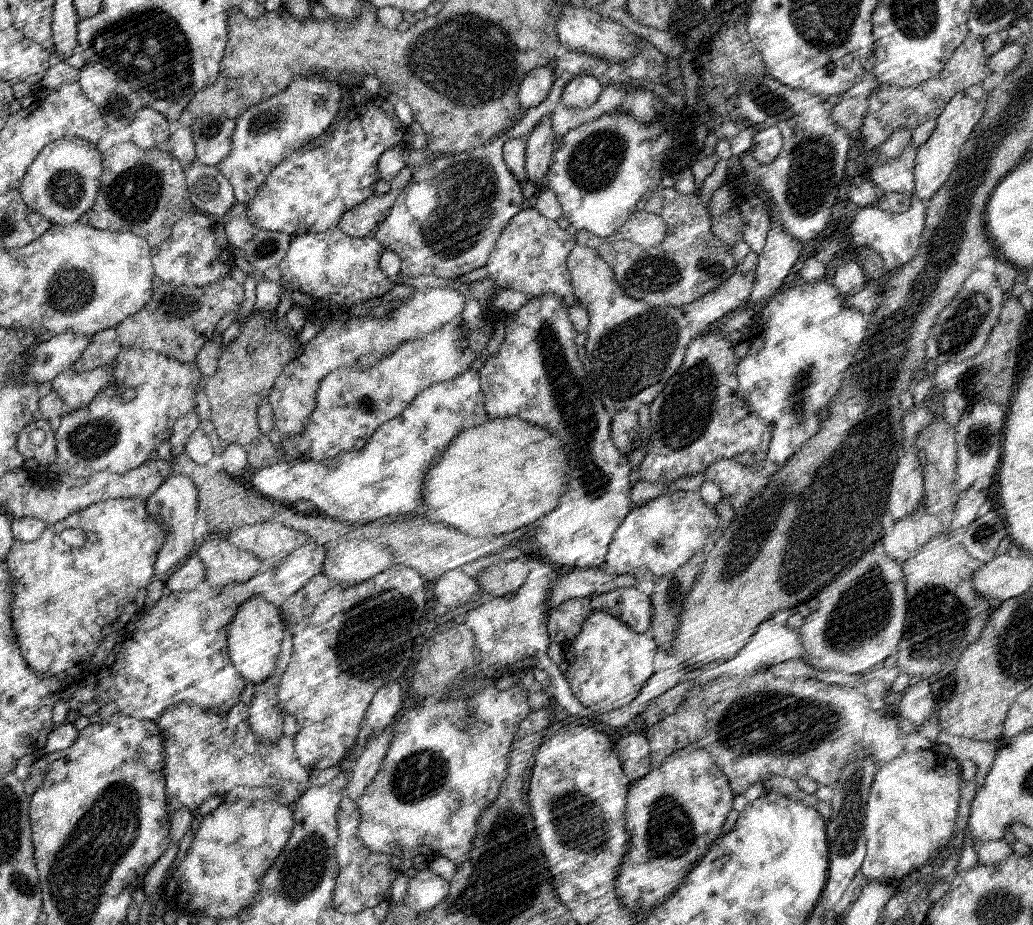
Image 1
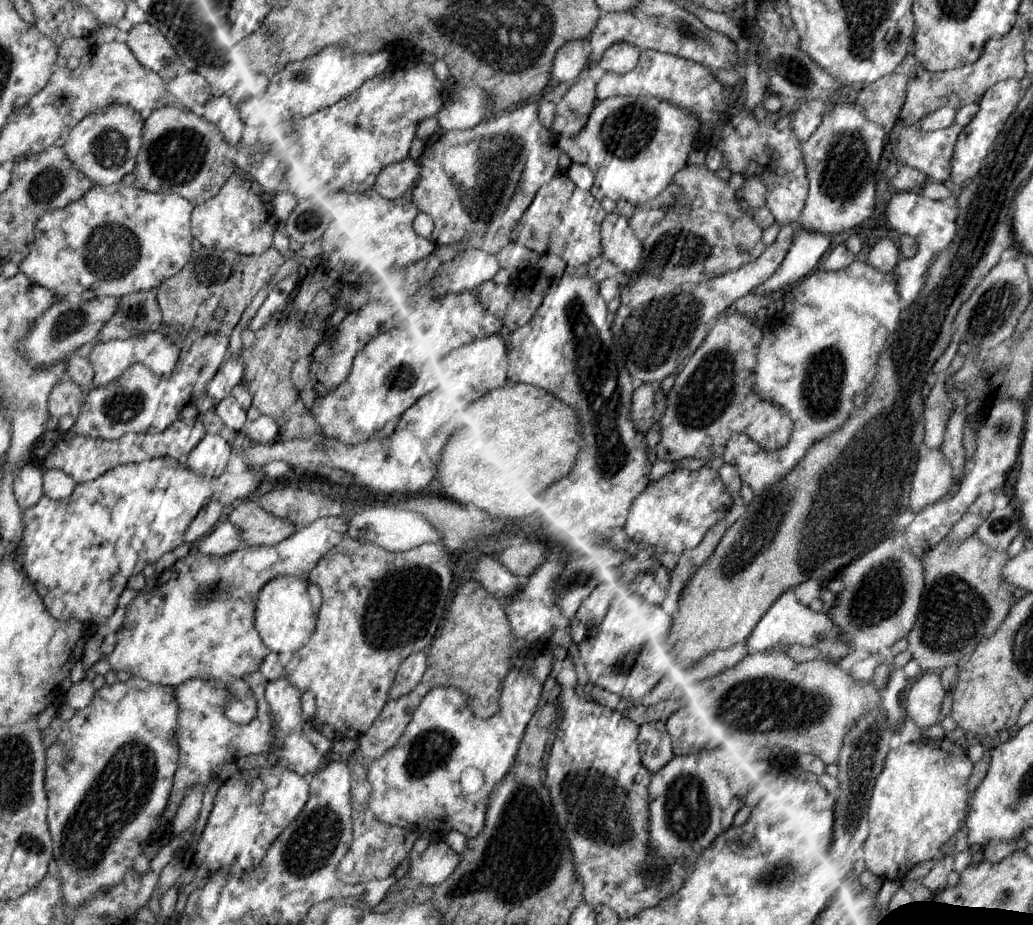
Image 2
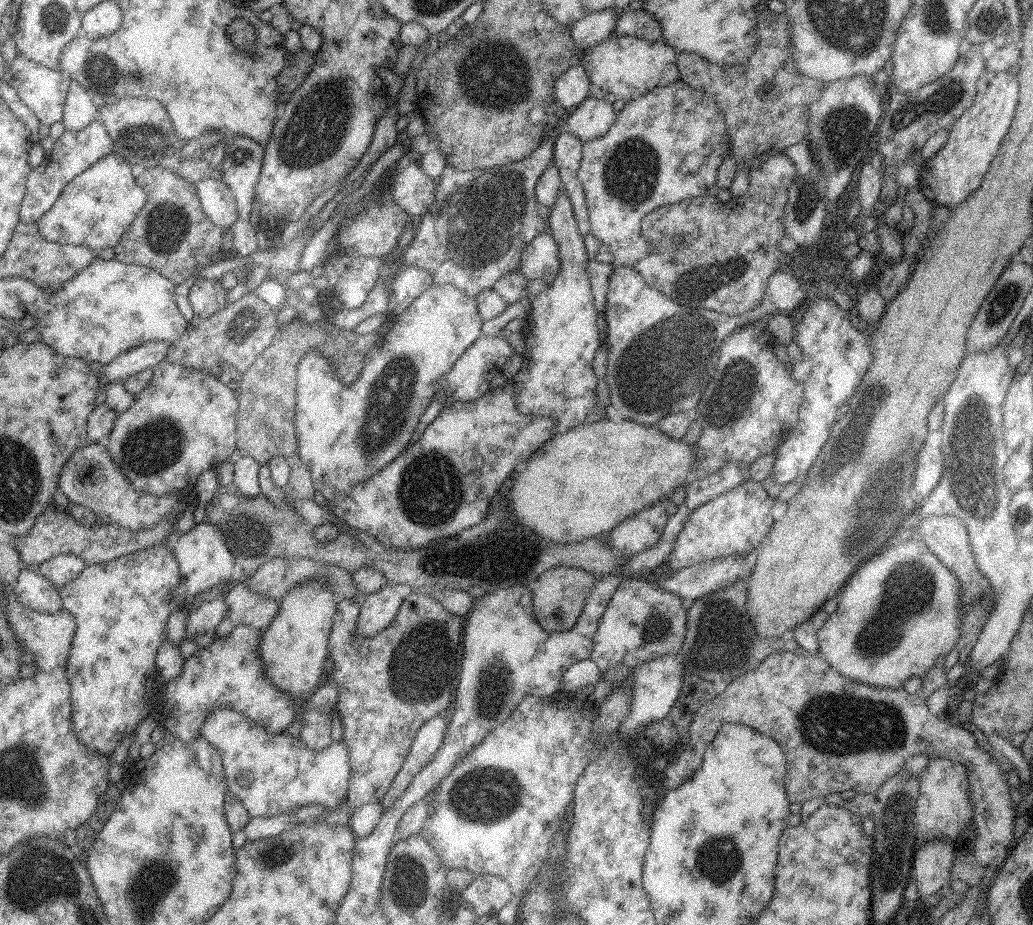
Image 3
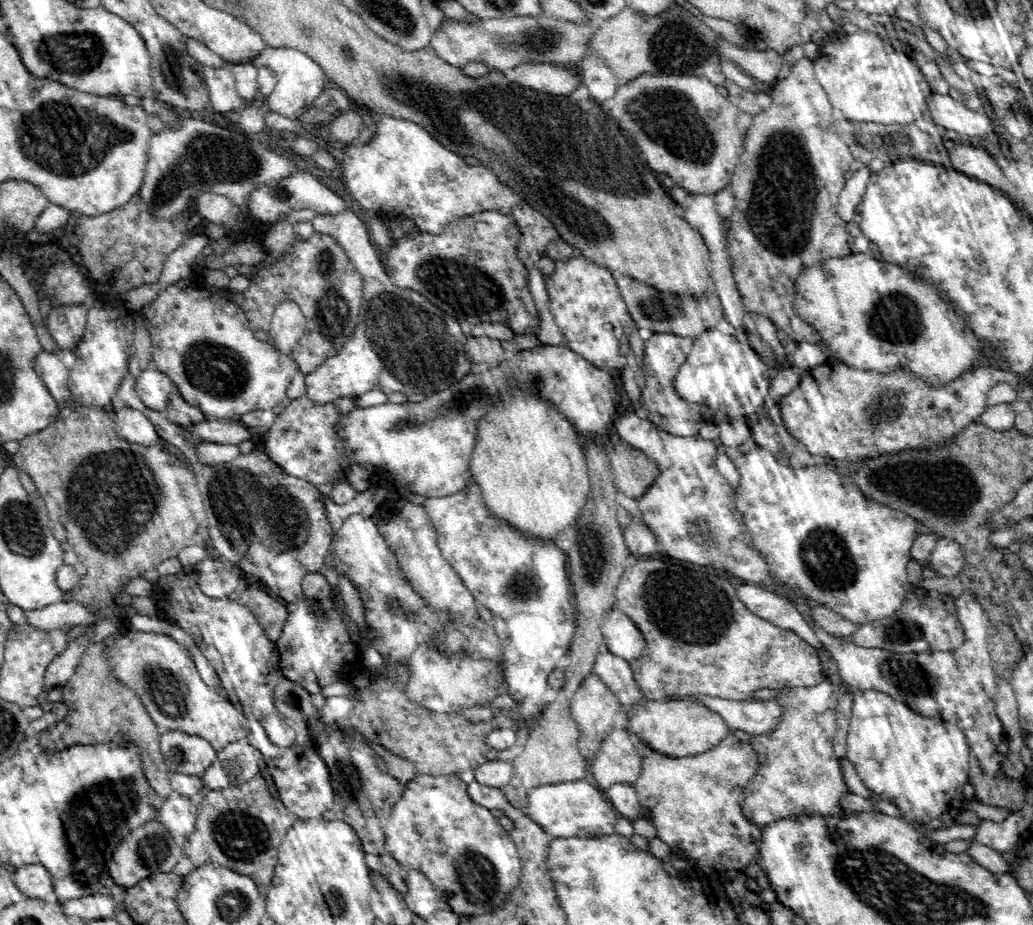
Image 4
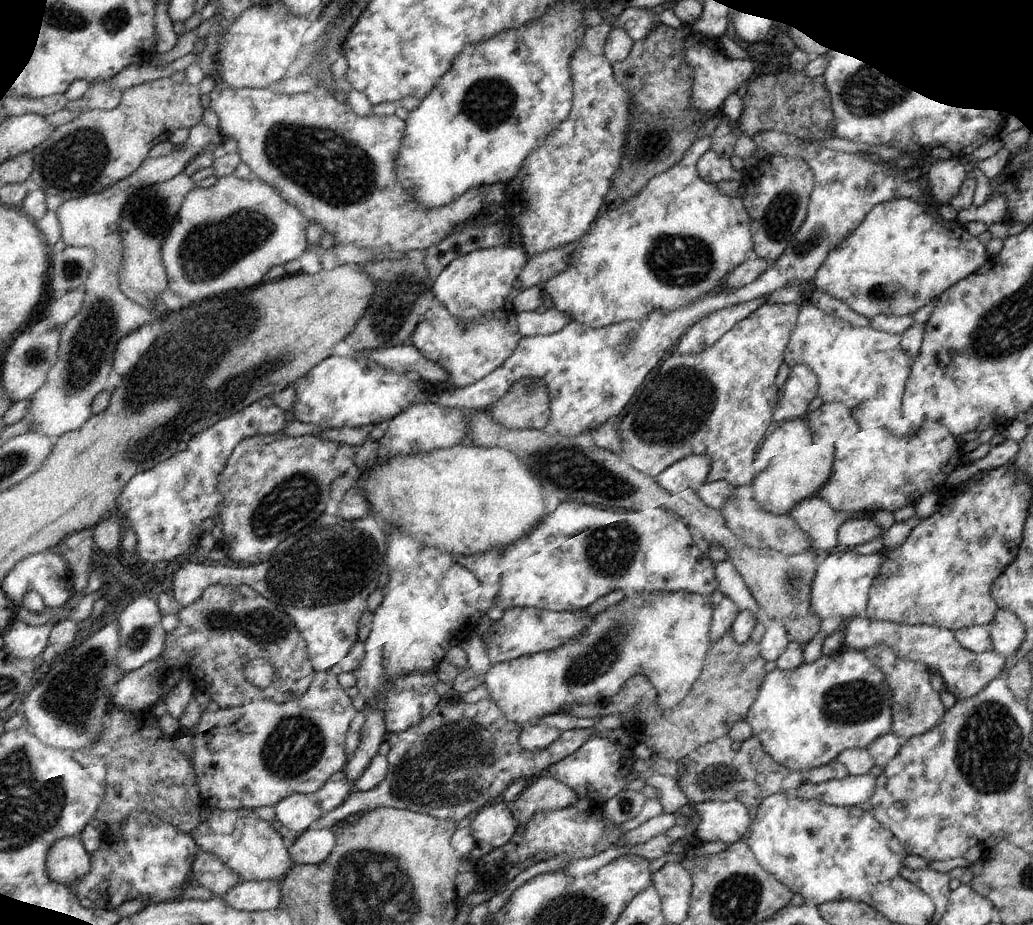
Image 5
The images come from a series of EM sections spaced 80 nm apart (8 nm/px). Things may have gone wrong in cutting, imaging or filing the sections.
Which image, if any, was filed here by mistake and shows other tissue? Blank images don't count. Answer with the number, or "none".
none

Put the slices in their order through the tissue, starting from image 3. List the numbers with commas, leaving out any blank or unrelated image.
3, 5, 4, 1, 2

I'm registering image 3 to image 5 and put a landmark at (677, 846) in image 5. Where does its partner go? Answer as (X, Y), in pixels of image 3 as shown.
(239, 250)

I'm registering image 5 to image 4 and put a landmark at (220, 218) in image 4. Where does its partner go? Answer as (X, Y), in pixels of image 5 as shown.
(140, 696)

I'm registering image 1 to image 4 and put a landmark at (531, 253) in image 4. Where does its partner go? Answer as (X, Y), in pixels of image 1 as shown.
(726, 472)

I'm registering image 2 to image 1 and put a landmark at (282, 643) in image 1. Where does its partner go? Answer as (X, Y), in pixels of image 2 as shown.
(307, 613)

